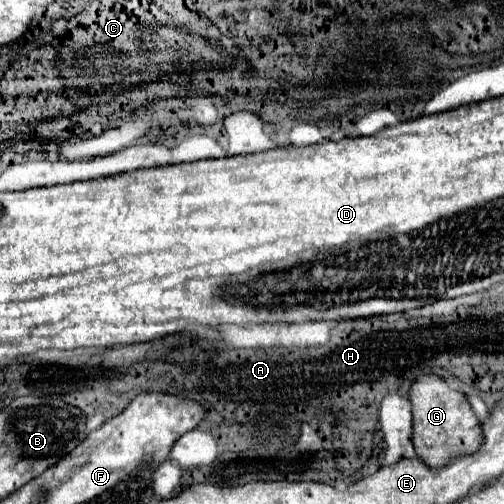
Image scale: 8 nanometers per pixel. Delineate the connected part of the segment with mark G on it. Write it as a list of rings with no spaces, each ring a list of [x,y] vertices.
[[[422,375],[410,389],[410,403],[414,415],[412,441],[416,455],[432,469],[452,463],[460,455],[472,455],[480,449],[484,435],[482,425],[472,411],[464,393],[452,389],[444,379],[436,375]]]

